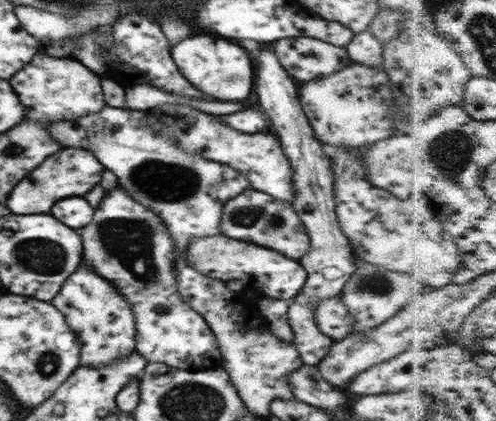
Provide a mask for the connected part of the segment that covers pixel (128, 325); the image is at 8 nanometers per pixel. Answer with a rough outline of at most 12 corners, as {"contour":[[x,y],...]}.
{"contour":[[81,261],[50,302],[81,342],[79,365],[134,351],[131,305]]}

